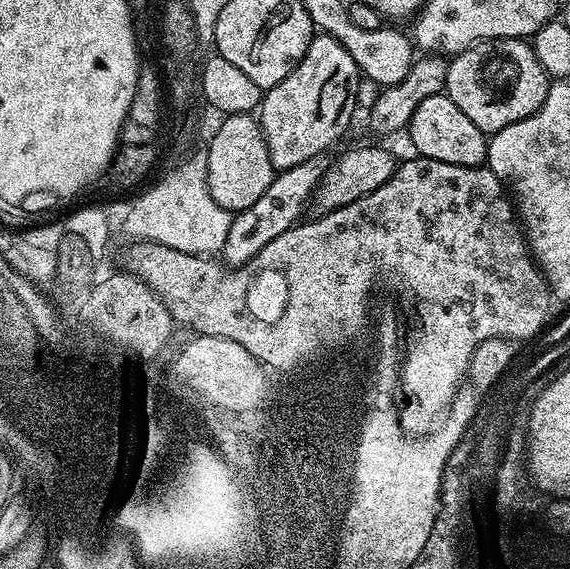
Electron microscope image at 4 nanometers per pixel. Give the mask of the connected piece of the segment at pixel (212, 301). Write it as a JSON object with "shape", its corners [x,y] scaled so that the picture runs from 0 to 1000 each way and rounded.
{"shape":[[[726,276],[728,279],[714,279],[698,288],[693,295],[693,302],[689,304],[689,311],[682,311],[682,318],[675,318],[675,325],[668,325],[661,332],[654,332],[654,339],[647,339],[640,346],[633,346],[626,353],[619,353],[612,360],[605,360],[604,364],[593,364],[591,367],[584,367],[582,371],[561,376],[558,381],[561,385],[546,385],[540,392],[535,388],[525,388],[518,392],[516,397],[505,401],[504,406],[493,409],[491,415],[479,418],[463,436],[446,448],[440,455],[430,459],[428,464],[423,464],[421,469],[407,467],[404,473],[393,473],[375,453],[358,452],[353,448],[333,448],[332,445],[325,445],[323,441],[312,441],[311,438],[296,438],[289,431],[282,431],[281,427],[254,427],[246,425],[242,429],[244,434],[237,443],[230,448],[230,462],[233,467],[233,482],[246,490],[246,494],[260,504],[260,508],[282,527],[284,533],[293,540],[293,545],[300,548],[302,555],[309,562],[314,561],[321,568],[330,568],[332,573],[337,575],[337,583],[342,589],[372,589],[374,592],[395,592],[396,596],[407,596],[409,599],[416,599],[416,606],[423,606],[430,612],[432,617],[439,620],[442,627],[453,631],[456,638],[467,641],[470,647],[482,638],[482,647],[486,645],[511,645],[518,643],[519,638],[528,638],[532,633],[546,631],[547,624],[558,624],[560,617],[567,617],[567,612],[586,610],[589,603],[596,603],[611,594],[611,591],[619,589],[623,582],[628,582],[630,571],[637,564],[637,545],[642,540],[644,531],[644,511],[649,510],[651,497],[658,497],[658,490],[665,490],[665,476],[672,476],[672,490],[693,490],[693,497],[707,497],[707,504],[721,504],[726,506],[728,518],[733,520],[735,525],[735,550],[740,555],[742,575],[735,575],[735,610],[728,610],[728,617],[721,617],[721,638],[714,638],[714,687],[721,687],[719,698],[711,703],[711,715],[714,715],[714,724],[709,726],[707,733],[704,731],[705,742],[711,745],[712,756],[721,761],[735,761],[744,754],[754,752],[749,750],[754,747],[761,736],[767,736],[770,729],[770,719],[777,715],[781,708],[784,708],[784,701],[788,701],[795,694],[795,678],[798,678],[798,668],[805,666],[805,654],[811,652],[812,641],[819,634],[819,624],[825,624],[826,608],[832,603],[839,603],[840,596],[851,596],[858,589],[868,587],[889,587],[889,589],[925,589],[930,596],[937,598],[940,591],[947,587],[961,573],[963,559],[960,561],[960,552],[967,547],[967,533],[970,534],[970,520],[961,506],[960,492],[953,487],[953,478],[946,475],[930,439],[928,429],[921,418],[919,408],[914,404],[912,387],[907,383],[905,366],[900,362],[898,351],[893,348],[891,330],[884,325],[879,316],[874,315],[872,309],[861,301],[860,293],[849,290],[844,293],[811,293],[809,290],[788,290],[781,283],[760,283],[758,279],[746,279],[740,276]]]}

